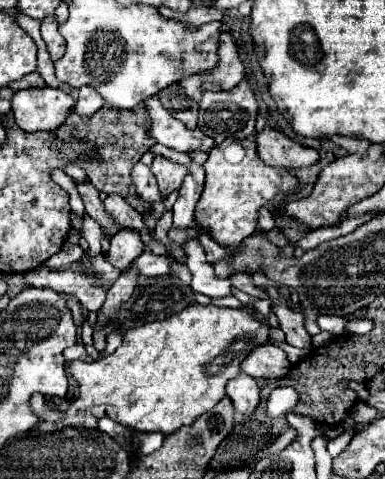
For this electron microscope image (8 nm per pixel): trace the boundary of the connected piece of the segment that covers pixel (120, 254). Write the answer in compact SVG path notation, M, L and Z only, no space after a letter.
M123 230L123 234L115 234L111 238L111 248L107 252L107 260L117 268L117 270L127 270L131 262L143 252L143 242L139 232L135 230Z

